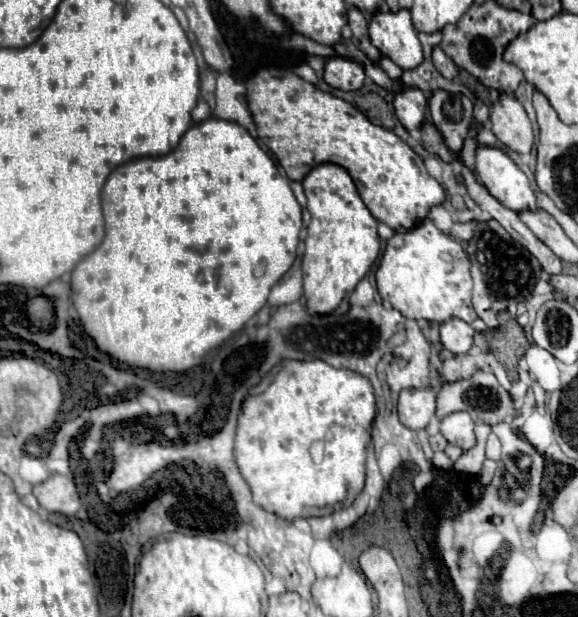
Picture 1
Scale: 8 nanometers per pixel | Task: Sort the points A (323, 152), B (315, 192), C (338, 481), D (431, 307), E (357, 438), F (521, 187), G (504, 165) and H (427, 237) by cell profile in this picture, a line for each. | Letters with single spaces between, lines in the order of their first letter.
A
B
C E
D H
F G

